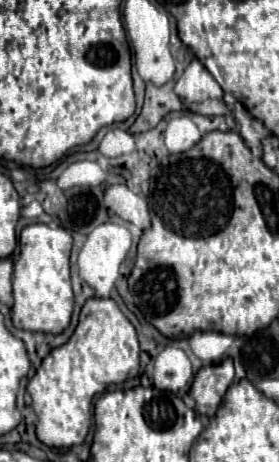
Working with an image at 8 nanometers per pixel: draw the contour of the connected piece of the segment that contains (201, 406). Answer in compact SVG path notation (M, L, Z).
M230 358L222 360L216 366L202 366L196 372L194 382L190 386L190 396L196 402L196 412L214 416L232 380L234 380L234 366Z

